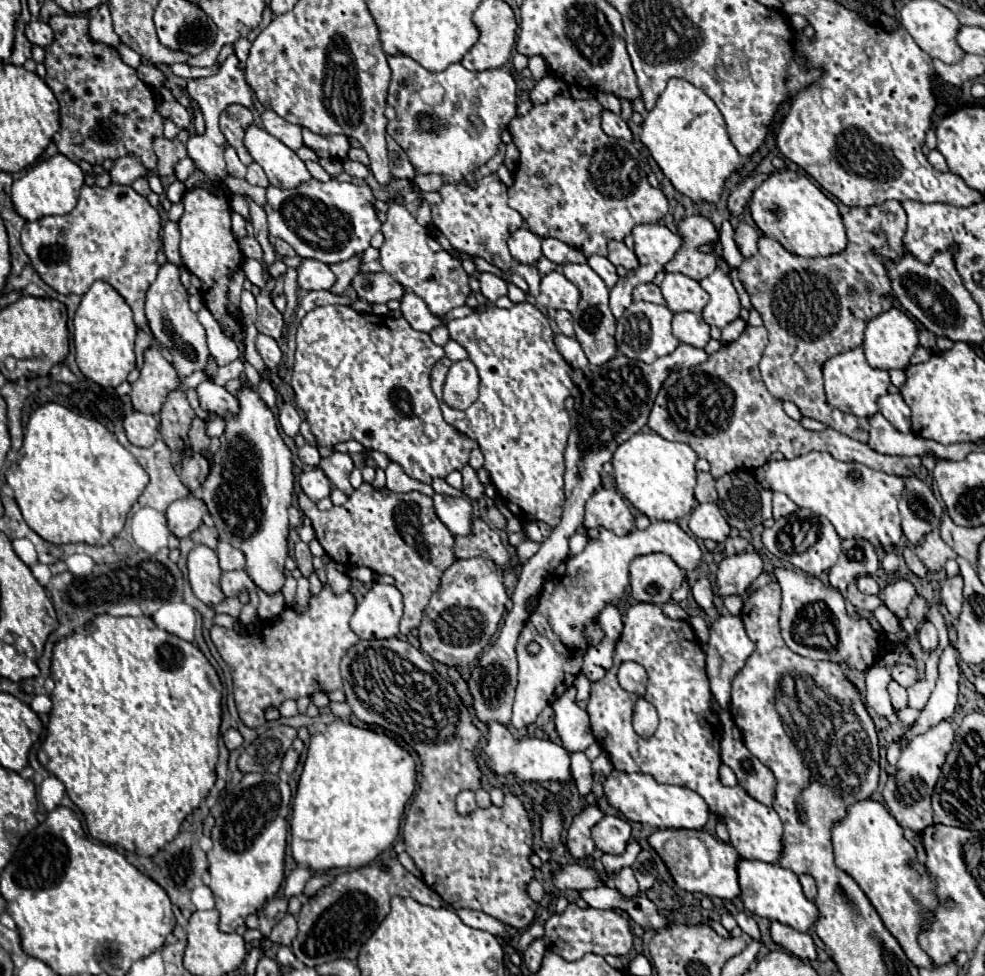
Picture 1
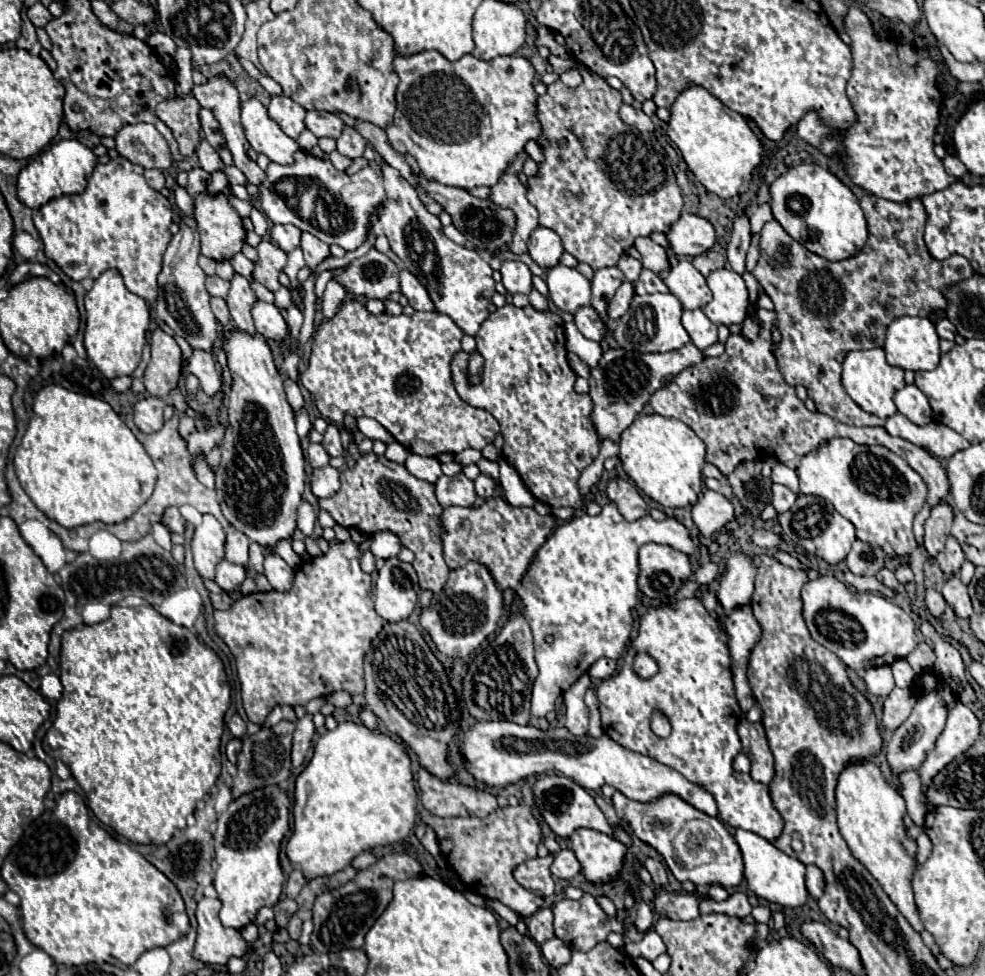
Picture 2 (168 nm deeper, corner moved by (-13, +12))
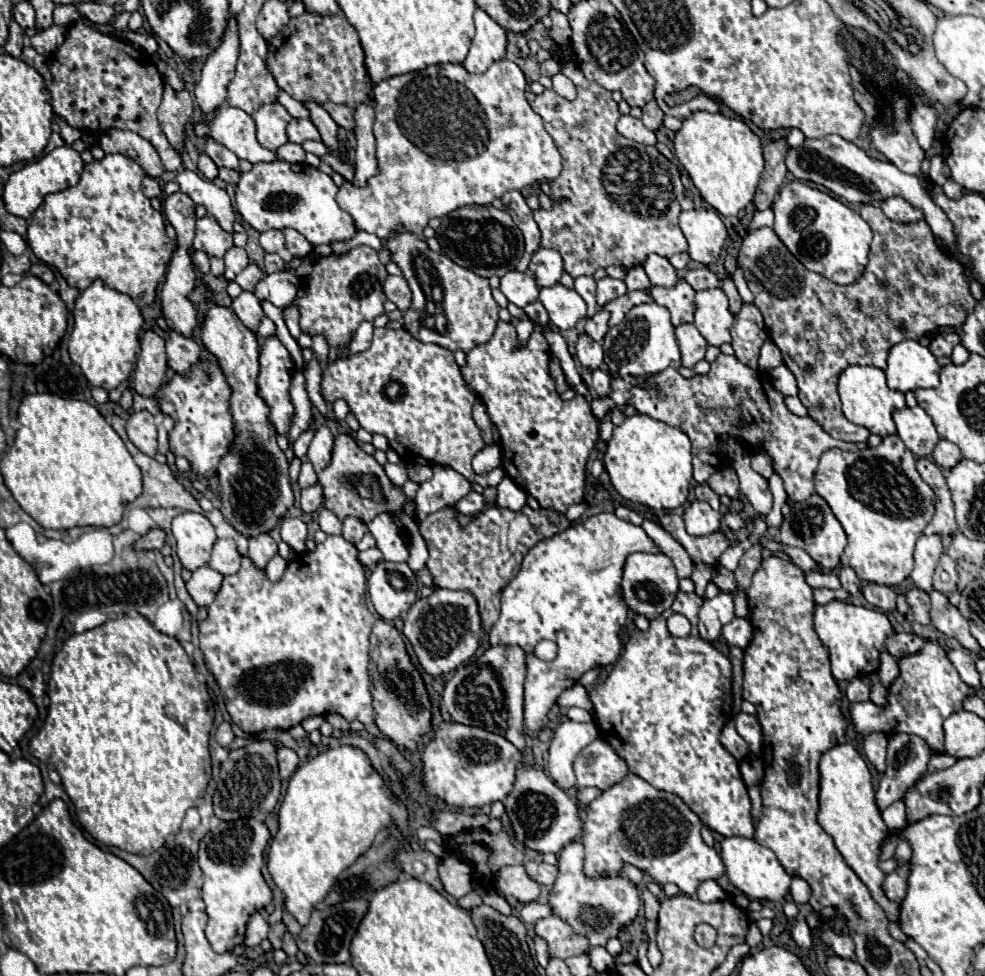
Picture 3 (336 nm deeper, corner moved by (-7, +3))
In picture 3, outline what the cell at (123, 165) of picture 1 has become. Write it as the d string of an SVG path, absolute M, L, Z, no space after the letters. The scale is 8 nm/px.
M118 128L106 130L100 136L100 148L106 154L124 154L124 156L132 158L152 178L158 178L164 172L164 164L162 164L160 156L156 154L154 146L150 142L144 142L144 138L140 138L136 132L118 130Z

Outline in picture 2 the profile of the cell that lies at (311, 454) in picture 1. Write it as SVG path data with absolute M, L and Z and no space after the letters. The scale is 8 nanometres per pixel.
M310 443L308 461L312 467L324 467L324 465L328 465L328 459L330 459L330 455L326 453L326 449L320 443Z

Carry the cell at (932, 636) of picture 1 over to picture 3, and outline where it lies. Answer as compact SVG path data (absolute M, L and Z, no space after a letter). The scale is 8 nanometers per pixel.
M908 588L904 596L906 596L906 602L908 602L908 606L912 608L916 620L918 620L920 624L930 624L930 618L928 618L930 598L928 598L928 594L922 592L922 590L918 590L918 588Z

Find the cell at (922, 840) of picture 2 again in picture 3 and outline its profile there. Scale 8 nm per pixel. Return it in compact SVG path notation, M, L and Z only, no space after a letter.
M908 866L896 868L892 874L886 874L882 888L884 888L886 896L888 896L892 902L898 902L898 904L900 904L900 902L904 900L906 890L908 890L906 876L908 876Z

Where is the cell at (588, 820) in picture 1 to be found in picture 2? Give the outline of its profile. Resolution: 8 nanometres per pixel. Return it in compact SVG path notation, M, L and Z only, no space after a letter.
M578 829L570 835L570 841L588 881L604 883L620 871L626 847L618 839L594 829Z

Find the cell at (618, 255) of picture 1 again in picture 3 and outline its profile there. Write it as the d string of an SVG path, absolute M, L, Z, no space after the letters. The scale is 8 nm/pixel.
M650 254L644 262L644 270L648 274L648 278L652 280L654 286L664 286L664 288L672 288L678 284L680 276L676 272L676 268L664 258L664 256L658 256L658 254Z

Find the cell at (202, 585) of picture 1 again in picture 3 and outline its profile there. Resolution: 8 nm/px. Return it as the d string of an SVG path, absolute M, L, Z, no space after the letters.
M182 512L172 520L176 554L184 568L196 570L208 564L208 554L216 542L216 532L204 514Z

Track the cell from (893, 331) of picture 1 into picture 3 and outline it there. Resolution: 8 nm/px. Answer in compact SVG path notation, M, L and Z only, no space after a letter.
M904 340L896 344L888 354L886 378L890 390L914 392L918 388L936 388L938 386L940 366L934 354L914 340Z

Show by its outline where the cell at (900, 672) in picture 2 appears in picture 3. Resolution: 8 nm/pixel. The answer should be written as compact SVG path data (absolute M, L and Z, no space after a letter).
M880 652L878 674L886 688L888 688L888 682L892 682L892 678L896 678L896 658L890 652Z

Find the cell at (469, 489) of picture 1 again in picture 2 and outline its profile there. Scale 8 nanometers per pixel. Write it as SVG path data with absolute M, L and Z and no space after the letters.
M480 473L478 477L476 477L476 493L480 495L480 497L492 497L494 495L494 489L496 489L496 481L492 479L492 477L488 477L488 475L484 475L484 473Z

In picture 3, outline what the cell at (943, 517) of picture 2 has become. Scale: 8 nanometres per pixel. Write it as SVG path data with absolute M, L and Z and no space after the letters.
M924 536L916 542L916 550L914 550L914 570L910 574L912 582L916 588L924 590L924 592L932 592L932 574L934 574L934 568L938 564L938 558L940 554L944 552L942 548L942 540L940 536Z

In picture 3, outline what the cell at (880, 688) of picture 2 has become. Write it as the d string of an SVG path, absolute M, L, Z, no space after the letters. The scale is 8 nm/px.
M852 680L846 688L846 696L850 702L864 702L864 698L870 698L870 684L866 680Z

